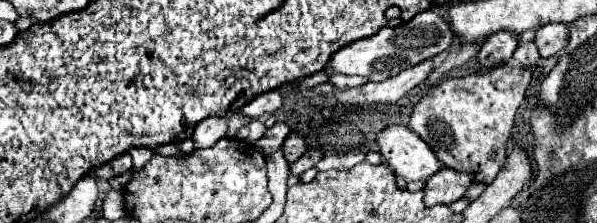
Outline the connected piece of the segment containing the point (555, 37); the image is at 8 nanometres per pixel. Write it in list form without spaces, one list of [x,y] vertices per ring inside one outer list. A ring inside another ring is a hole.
[[[547,24],[547,26],[539,28],[539,32],[535,36],[539,54],[543,58],[559,54],[567,46],[567,32],[569,32],[567,24]]]

